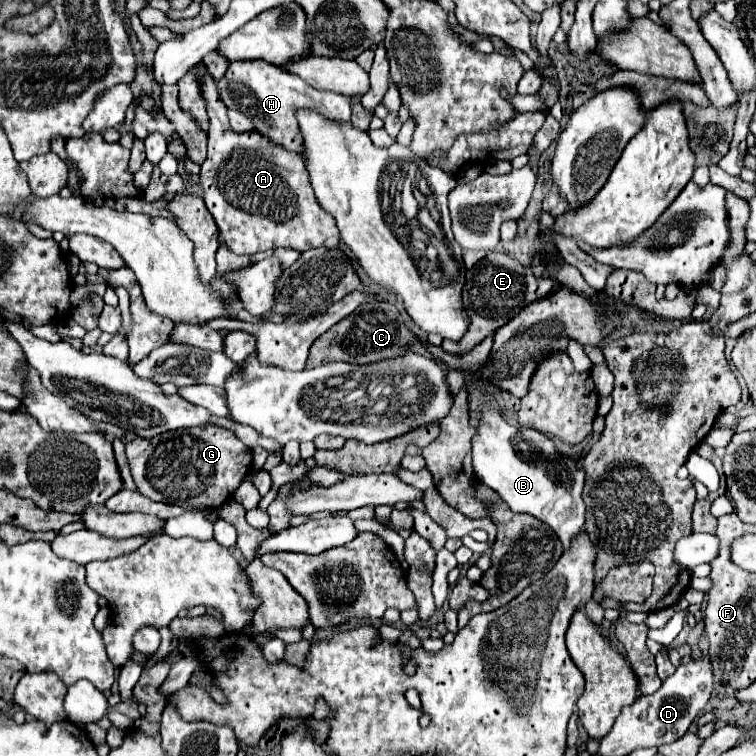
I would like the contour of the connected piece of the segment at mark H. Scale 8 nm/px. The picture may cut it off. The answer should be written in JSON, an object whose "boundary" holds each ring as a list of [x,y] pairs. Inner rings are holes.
{"boundary":[[[262,59],[254,61],[232,61],[228,65],[226,75],[222,81],[216,81],[218,95],[222,97],[222,103],[228,109],[236,109],[250,117],[254,121],[254,129],[258,133],[270,137],[270,141],[286,147],[288,151],[302,151],[302,137],[298,131],[298,123],[294,117],[294,109],[308,107],[318,111],[324,117],[338,119],[338,121],[350,121],[350,105],[352,99],[348,95],[332,93],[332,91],[318,91],[310,85],[306,85],[300,77],[294,77],[294,73],[286,71],[284,67],[270,65]]]}

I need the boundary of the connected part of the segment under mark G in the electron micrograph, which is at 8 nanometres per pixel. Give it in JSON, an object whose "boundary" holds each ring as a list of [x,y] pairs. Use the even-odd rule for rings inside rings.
{"boundary":[[[194,427],[162,433],[152,439],[126,443],[126,457],[140,495],[184,509],[218,509],[252,471],[252,451],[230,431],[220,427]]]}

